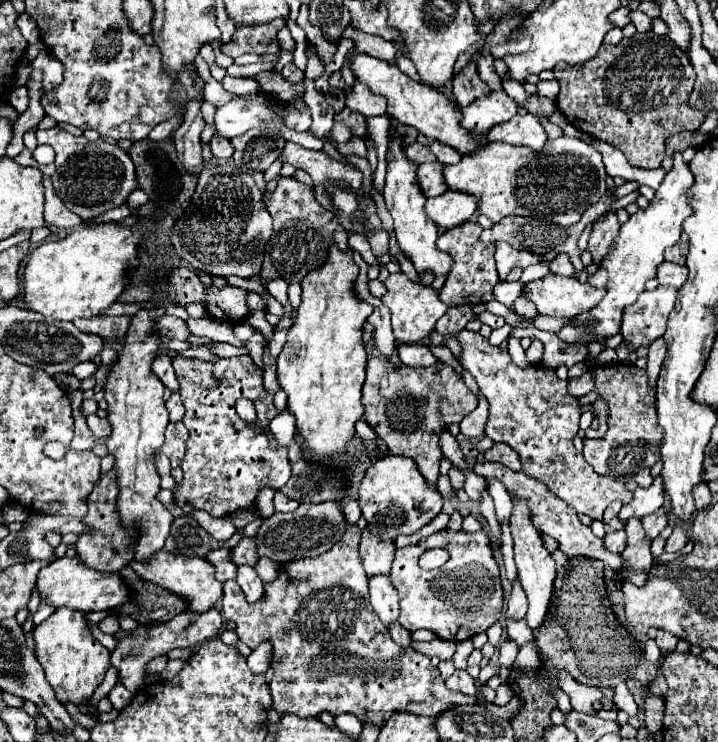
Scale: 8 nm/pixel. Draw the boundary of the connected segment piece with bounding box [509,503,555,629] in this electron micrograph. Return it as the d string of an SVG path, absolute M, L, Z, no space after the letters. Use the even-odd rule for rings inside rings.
M513 503L513 513L511 513L511 535L515 541L515 563L517 563L517 573L519 573L519 581L521 587L527 595L529 601L529 609L525 615L525 623L531 629L539 629L549 613L549 605L551 605L551 597L553 597L553 581L555 581L555 563L551 559L551 555L547 553L547 549L543 547L541 535L537 533L535 525L529 519L529 509L521 503Z

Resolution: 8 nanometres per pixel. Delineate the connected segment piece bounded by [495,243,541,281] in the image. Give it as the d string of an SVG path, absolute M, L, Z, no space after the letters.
M497 243L495 245L495 261L497 261L497 271L499 271L499 279L505 281L509 271L513 267L529 267L529 265L535 265L541 261L539 255L533 255L529 251L517 251L513 249L509 243Z

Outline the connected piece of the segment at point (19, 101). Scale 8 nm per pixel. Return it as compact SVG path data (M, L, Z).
M23 85L23 87L17 87L11 91L9 95L9 103L19 111L23 113L27 109L27 101L29 101L29 89Z

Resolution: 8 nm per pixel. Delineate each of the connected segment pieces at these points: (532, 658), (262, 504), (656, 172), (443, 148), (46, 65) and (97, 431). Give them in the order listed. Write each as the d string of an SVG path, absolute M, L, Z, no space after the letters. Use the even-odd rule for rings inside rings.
M523 645L519 649L519 655L517 655L513 667L517 667L519 671L539 671L541 661L537 661L537 657L539 655L537 655L535 645Z
M263 487L261 493L257 493L257 499L255 499L255 505L257 509L261 511L261 517L271 517L275 511L273 511L273 495L275 491L271 487Z
M659 167L659 169L649 169L649 171L643 171L643 169L635 169L633 173L633 181L641 183L641 185L647 185L647 187L653 187L657 189L661 179L665 177L665 169Z
M433 141L429 145L429 151L437 157L439 163L445 163L445 165L455 165L455 163L461 161L461 153L457 149L441 143L441 141Z
M43 49L31 65L35 69L43 71L43 95L61 85L61 81L63 81L63 63L49 49Z
M89 415L89 417L87 417L87 425L89 425L93 437L107 437L109 431L111 431L107 419L99 419L97 415Z

